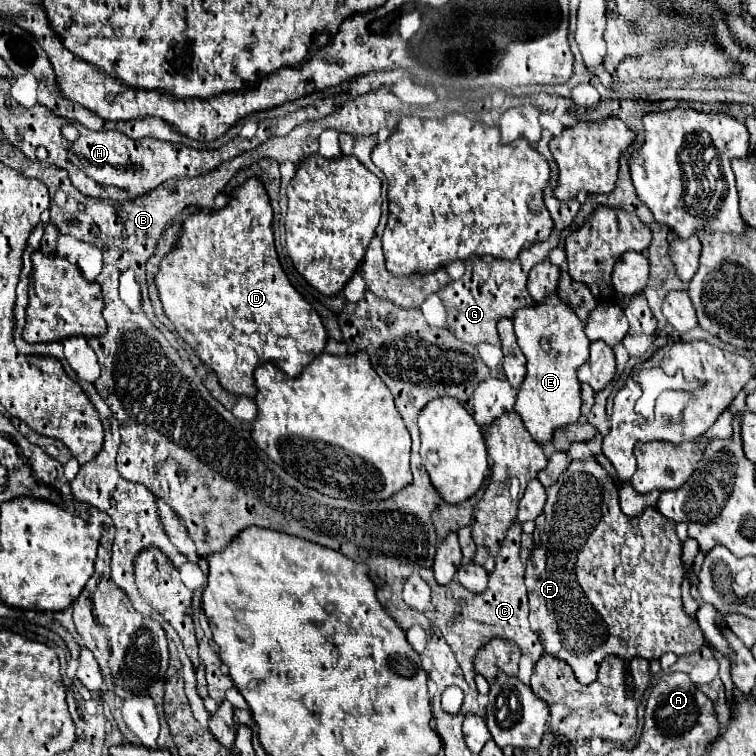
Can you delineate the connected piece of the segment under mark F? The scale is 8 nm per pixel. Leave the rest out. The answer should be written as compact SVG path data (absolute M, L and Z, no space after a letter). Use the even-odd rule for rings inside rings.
M583 457L577 461L571 461L569 469L565 473L561 473L561 477L557 479L555 485L551 485L547 489L547 503L543 513L535 519L535 551L531 555L531 559L527 561L527 569L525 569L525 585L529 591L529 623L531 629L539 635L545 653L555 655L559 659L563 659L565 663L569 663L575 671L577 681L581 681L583 685L589 685L595 681L597 677L597 669L601 665L601 661L609 655L619 655L625 659L631 657L643 657L643 659L659 659L663 653L673 651L677 657L687 655L697 651L703 645L703 633L697 625L695 617L689 617L683 609L683 601L681 601L681 581L683 581L683 567L681 567L681 541L675 535L675 521L669 521L669 517L665 517L663 513L657 513L657 507L647 507L643 511L643 515L639 517L625 517L619 509L619 497L617 497L617 487L613 483L613 479L607 475L607 471L595 461L595 457ZM561 539L585 539L583 545L567 545Z

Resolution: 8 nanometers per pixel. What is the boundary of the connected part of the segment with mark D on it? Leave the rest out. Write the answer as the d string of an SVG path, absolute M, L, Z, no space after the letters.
M249 179L233 193L225 209L209 215L197 213L183 223L177 247L163 257L161 271L155 277L165 315L171 319L181 339L191 345L197 357L215 371L219 383L235 397L255 397L253 371L257 365L273 361L289 377L299 377L301 371L321 355L327 343L321 317L295 291L277 261L271 221L273 211L263 183Z

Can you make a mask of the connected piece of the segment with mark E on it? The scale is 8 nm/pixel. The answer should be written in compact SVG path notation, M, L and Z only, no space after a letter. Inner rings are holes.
M551 295L543 305L533 305L529 309L519 309L513 317L515 325L515 335L519 341L519 347L523 355L527 357L527 375L519 387L517 399L515 399L515 413L523 419L527 431L531 433L533 441L539 445L545 445L553 439L555 429L571 425L579 419L579 407L581 407L581 397L579 397L579 379L577 379L577 367L585 363L589 357L589 339L583 333L583 323L581 319L565 305L557 295ZM541 341L549 341L549 349L545 351L541 347Z

